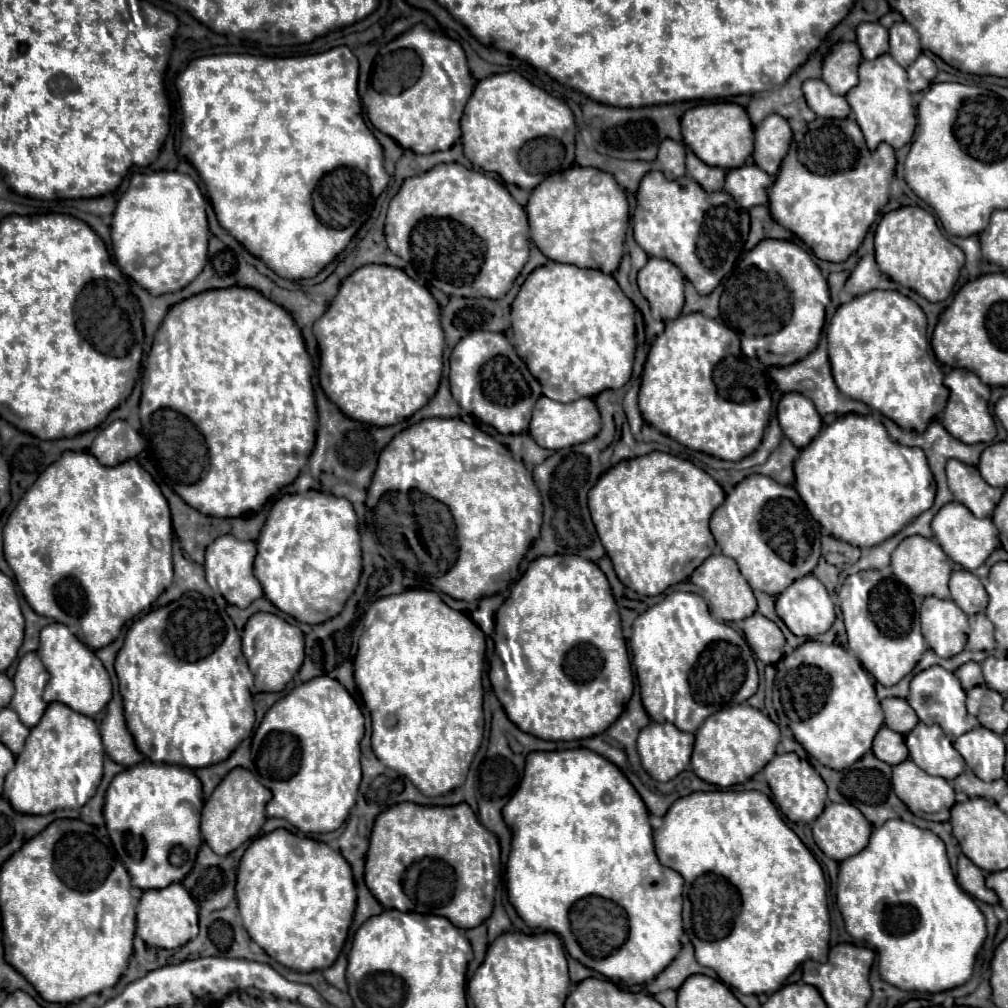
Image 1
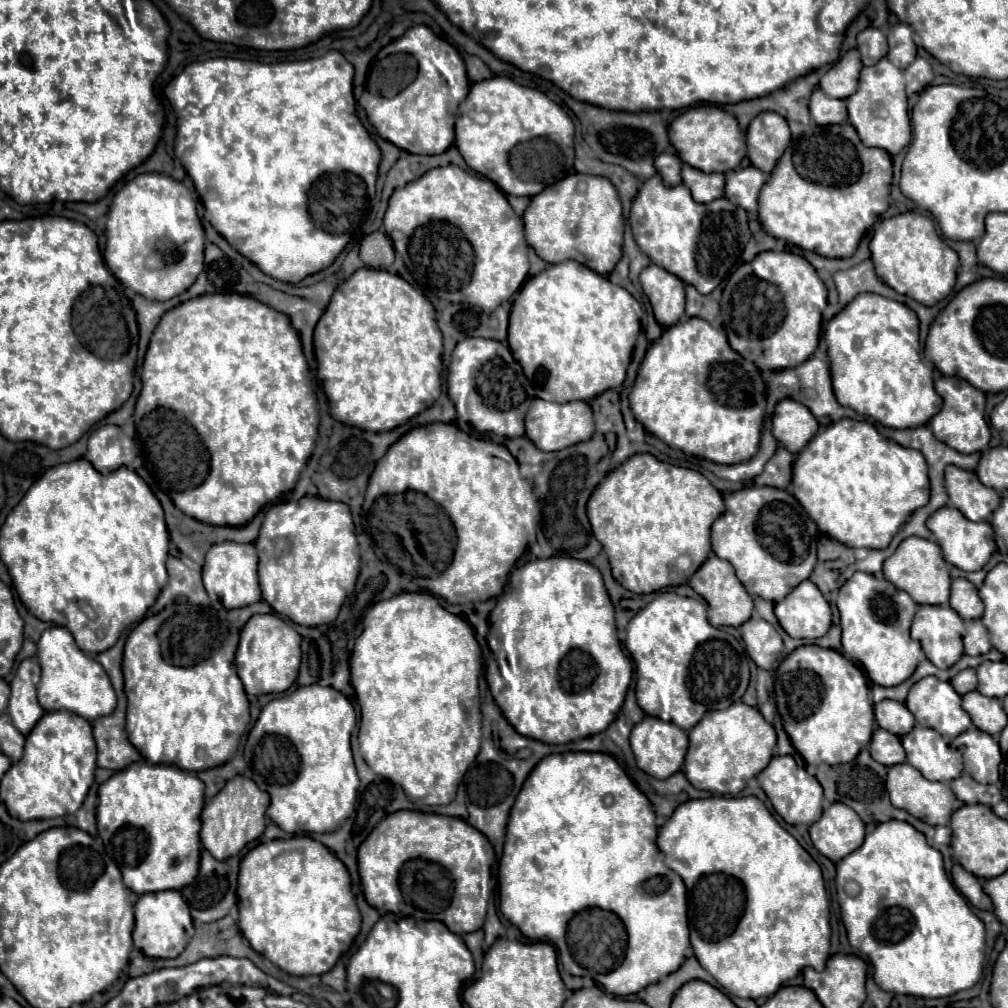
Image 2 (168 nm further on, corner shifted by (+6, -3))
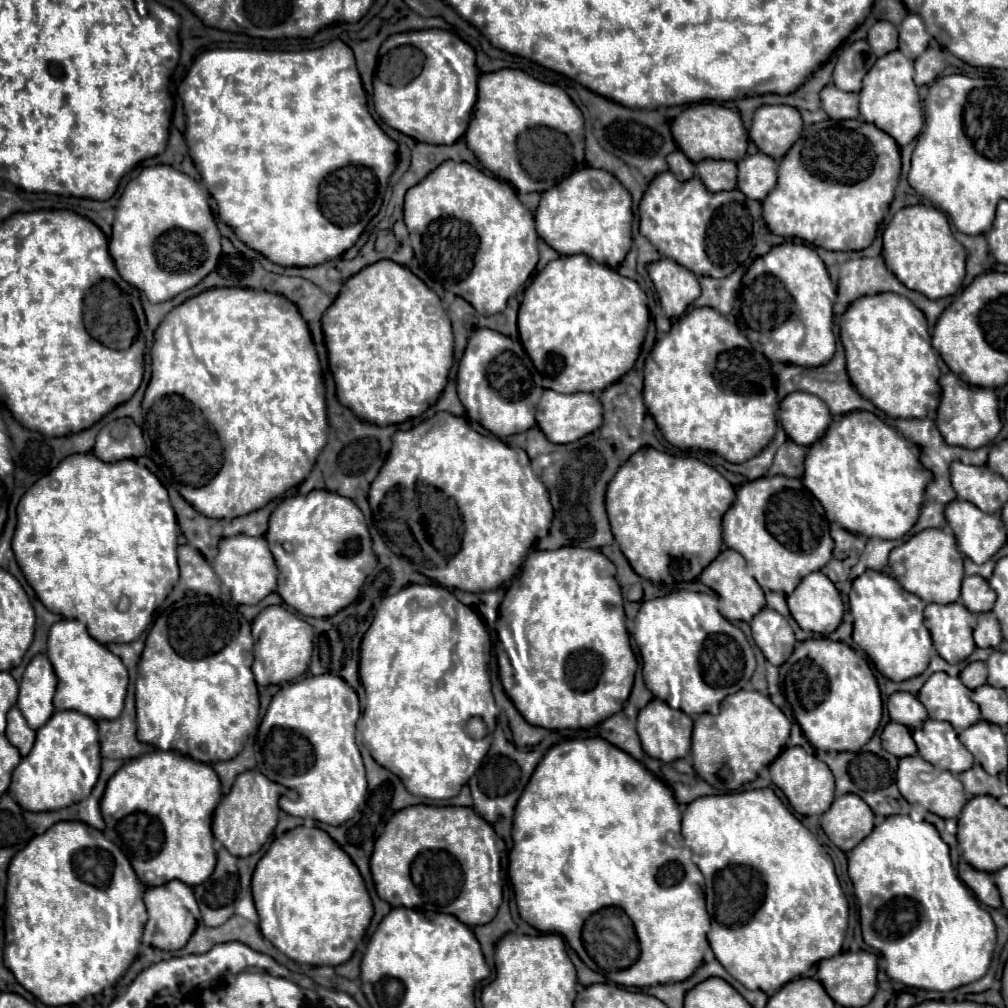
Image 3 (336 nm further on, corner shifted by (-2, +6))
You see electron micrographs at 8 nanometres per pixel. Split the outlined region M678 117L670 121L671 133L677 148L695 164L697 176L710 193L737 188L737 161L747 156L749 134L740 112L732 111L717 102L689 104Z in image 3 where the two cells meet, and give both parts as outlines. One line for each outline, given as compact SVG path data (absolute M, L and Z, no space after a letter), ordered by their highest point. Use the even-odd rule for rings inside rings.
M701 102L689 104L678 117L670 121L671 133L677 148L688 157L692 163L703 160L740 161L747 156L749 134L744 128L740 112L732 111L717 102Z
M703 160L695 163L697 176L710 193L720 193L737 188L737 162Z

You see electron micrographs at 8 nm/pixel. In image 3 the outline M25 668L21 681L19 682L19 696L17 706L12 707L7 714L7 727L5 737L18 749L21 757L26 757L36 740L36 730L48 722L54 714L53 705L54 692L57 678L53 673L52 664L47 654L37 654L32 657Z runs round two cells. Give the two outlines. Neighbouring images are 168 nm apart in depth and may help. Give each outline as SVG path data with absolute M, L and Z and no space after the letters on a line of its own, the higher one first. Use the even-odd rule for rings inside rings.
M47 654L32 657L19 682L17 706L28 726L37 730L54 714L57 678Z
M18 706L12 707L7 714L5 737L18 749L21 757L26 757L36 740L36 730L28 726Z

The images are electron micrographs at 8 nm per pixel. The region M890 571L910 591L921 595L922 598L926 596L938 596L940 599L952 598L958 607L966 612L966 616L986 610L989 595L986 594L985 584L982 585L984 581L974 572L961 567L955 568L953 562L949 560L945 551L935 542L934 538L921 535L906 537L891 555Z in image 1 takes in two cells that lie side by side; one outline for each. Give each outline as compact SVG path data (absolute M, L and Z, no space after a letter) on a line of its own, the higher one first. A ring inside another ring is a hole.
M921 535L906 537L891 555L890 571L910 591L921 595L922 598L938 596L940 599L948 599L950 595L949 580L953 569L955 569L953 562L949 560L945 551L935 542L934 538Z
M956 567L951 572L949 580L949 598L952 598L966 616L985 612L989 595L986 594L984 581L977 577L974 572Z

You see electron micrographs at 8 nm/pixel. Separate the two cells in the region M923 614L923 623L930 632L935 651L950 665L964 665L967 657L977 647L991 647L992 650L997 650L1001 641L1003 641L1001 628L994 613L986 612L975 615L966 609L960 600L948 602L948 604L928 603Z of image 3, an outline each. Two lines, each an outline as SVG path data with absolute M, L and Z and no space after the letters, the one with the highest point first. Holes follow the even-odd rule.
M960 600L926 604L924 626L930 632L935 651L950 665L964 665L967 657L977 648L973 639L976 615Z
M986 612L976 615L973 639L979 648L991 647L992 650L998 649L1001 641L1003 641L1003 636L994 613Z

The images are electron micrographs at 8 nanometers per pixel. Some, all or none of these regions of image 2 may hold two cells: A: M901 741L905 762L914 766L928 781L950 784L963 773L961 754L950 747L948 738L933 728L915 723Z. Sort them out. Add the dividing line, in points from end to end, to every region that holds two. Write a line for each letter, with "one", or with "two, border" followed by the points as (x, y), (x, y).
A: one

